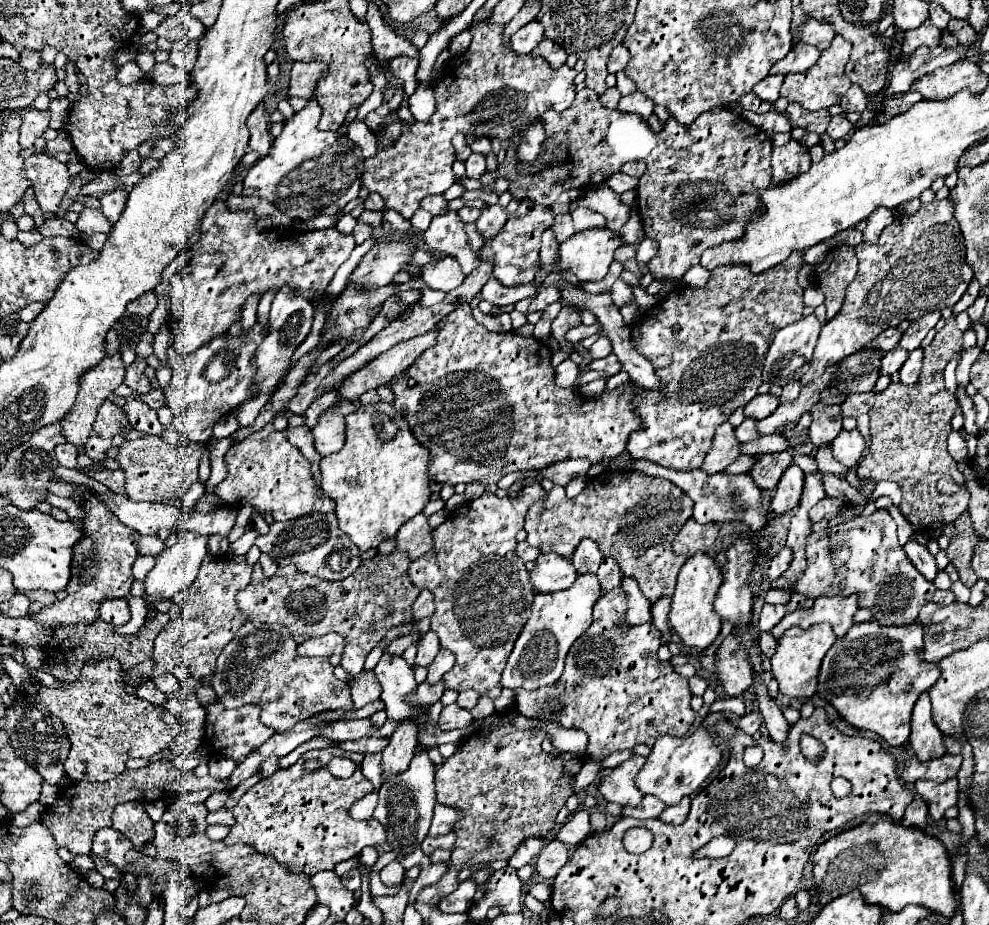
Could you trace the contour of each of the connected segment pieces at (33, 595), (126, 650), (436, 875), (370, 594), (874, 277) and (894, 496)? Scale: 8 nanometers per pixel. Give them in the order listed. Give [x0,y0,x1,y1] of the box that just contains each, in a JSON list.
[[25,590,55,616],[41,612,170,682],[411,864,445,900],[235,514,433,674],[801,198,973,386],[867,481,902,506]]

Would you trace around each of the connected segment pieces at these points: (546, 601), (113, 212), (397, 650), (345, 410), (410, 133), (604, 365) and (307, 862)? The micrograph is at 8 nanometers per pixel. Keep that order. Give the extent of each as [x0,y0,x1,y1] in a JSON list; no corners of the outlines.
[[503,574,601,688],[101,188,127,224],[385,634,421,656],[313,402,359,456],[363,20,577,218],[578,354,621,377],[223,746,385,876]]

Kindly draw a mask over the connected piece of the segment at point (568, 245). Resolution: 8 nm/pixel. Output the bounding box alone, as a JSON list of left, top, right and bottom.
[559,228,623,282]

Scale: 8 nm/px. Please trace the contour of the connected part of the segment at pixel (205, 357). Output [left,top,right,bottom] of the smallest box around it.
[159,326,267,446]

